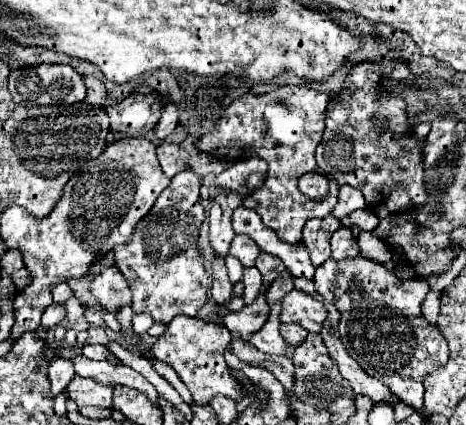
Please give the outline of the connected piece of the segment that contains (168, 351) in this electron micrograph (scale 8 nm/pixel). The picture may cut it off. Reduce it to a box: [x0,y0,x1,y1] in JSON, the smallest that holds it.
[152,315,264,405]

